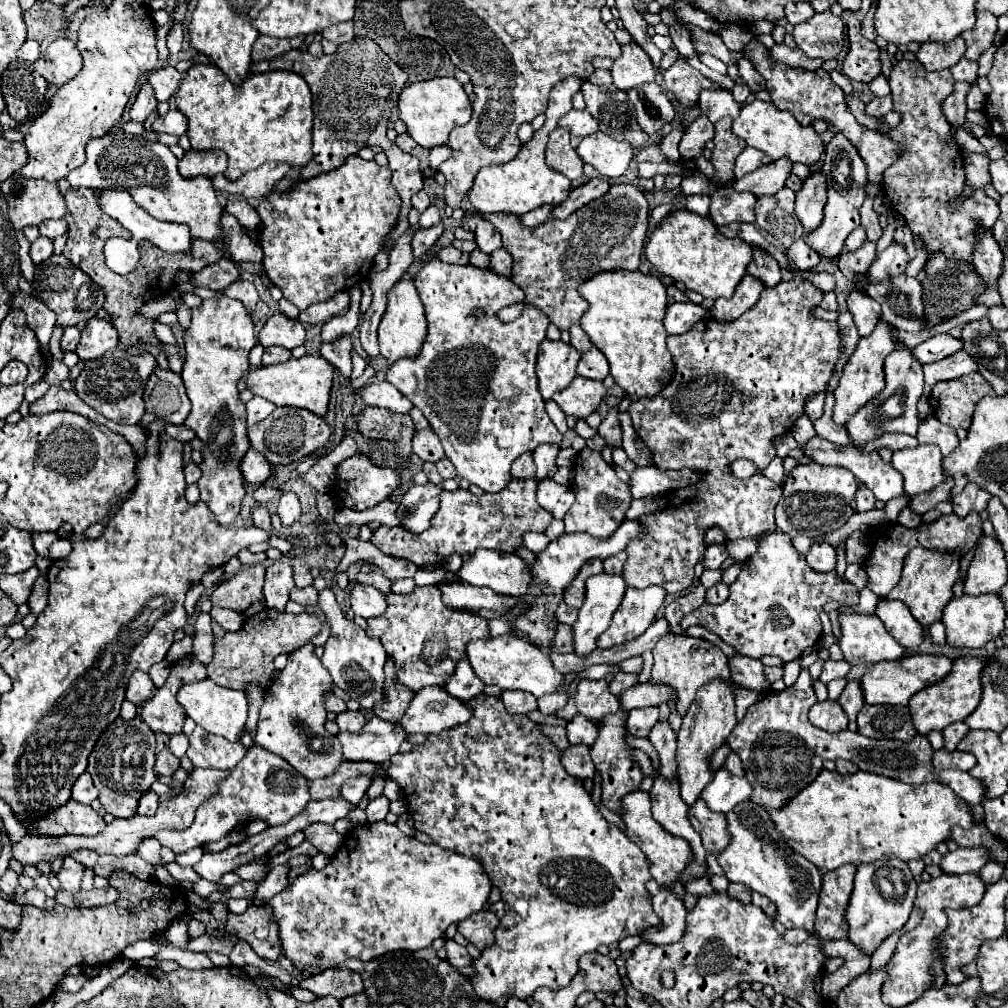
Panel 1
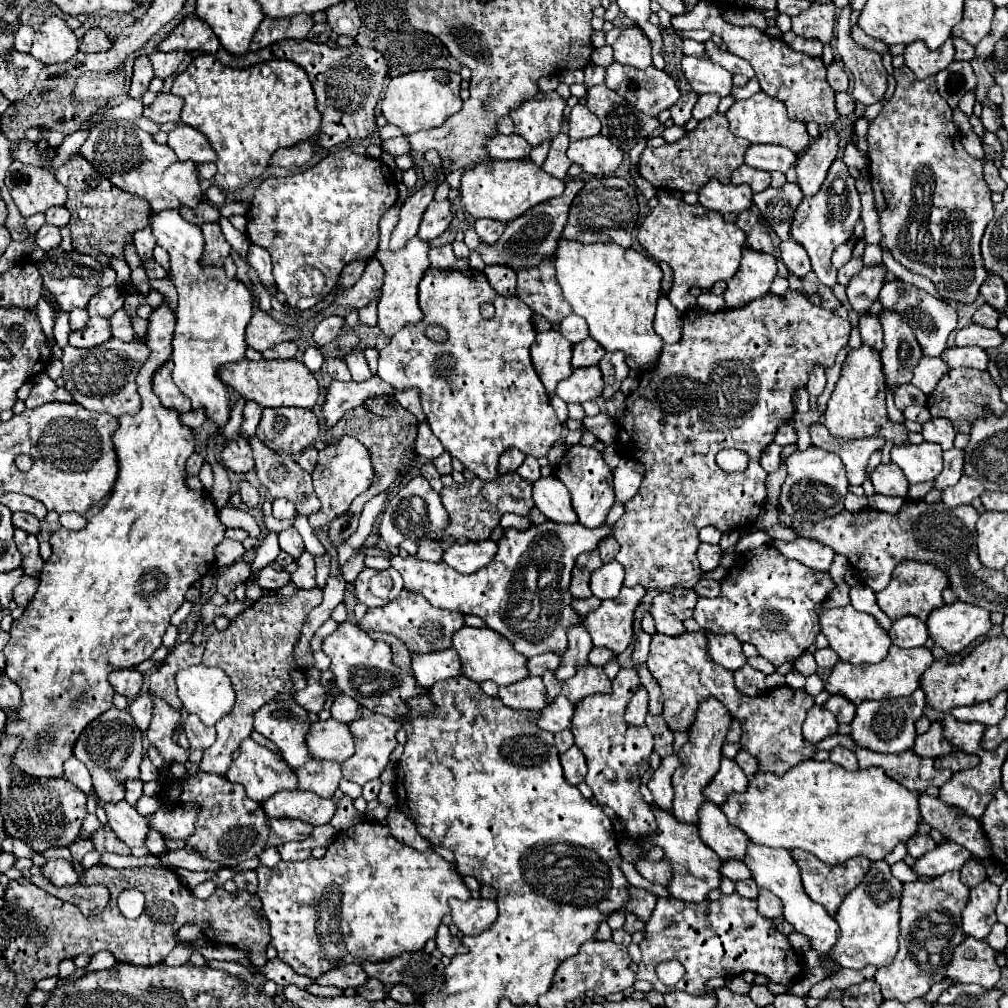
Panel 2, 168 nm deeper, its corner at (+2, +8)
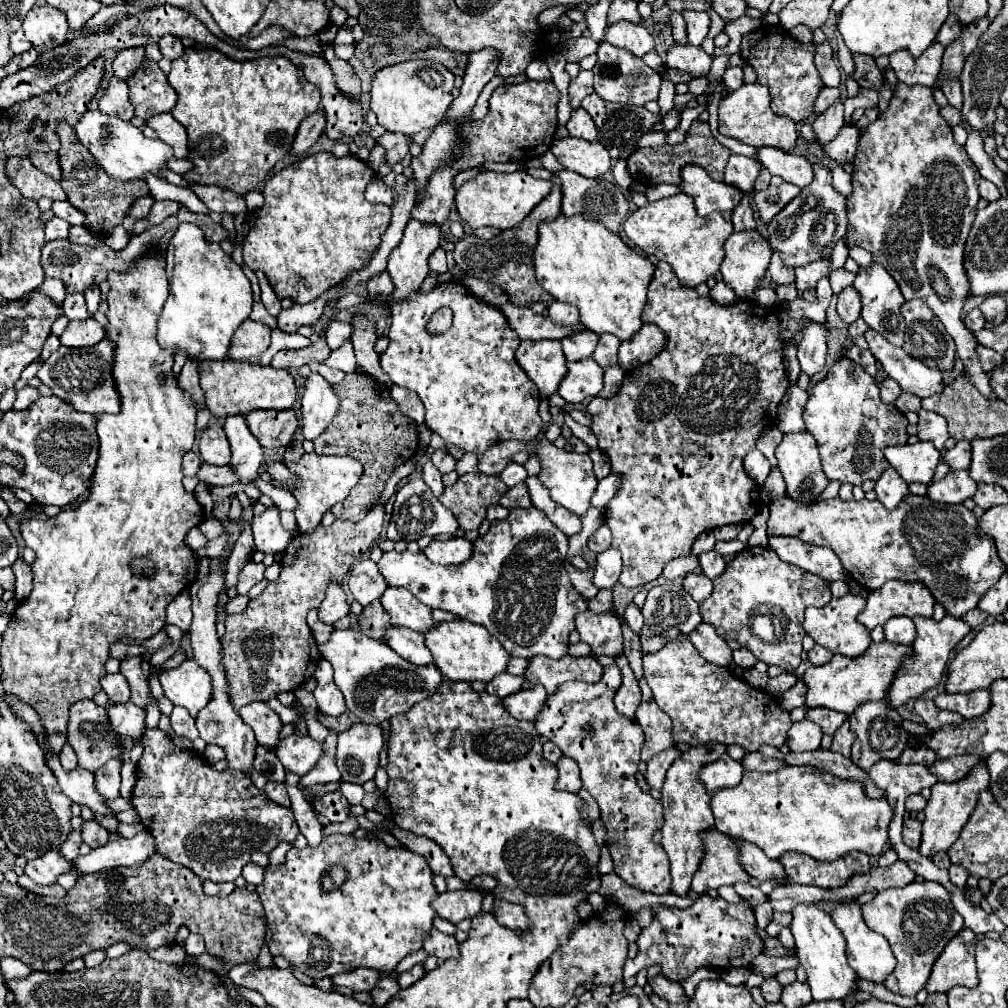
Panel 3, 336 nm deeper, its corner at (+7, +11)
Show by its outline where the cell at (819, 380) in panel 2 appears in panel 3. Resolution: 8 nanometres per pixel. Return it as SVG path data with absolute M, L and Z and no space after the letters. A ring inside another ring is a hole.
M808 322L798 342L798 360L808 376L814 376L824 368L826 358L826 328L818 322Z

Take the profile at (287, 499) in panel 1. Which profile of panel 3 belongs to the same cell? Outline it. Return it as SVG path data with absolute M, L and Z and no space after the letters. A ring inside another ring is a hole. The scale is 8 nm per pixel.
M268 508L264 514L252 518L252 534L256 550L264 554L284 552L288 542L292 540L292 534L282 528L276 508Z

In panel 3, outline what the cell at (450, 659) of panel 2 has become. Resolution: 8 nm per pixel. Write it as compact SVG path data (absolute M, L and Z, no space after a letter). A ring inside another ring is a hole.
M390 626L384 634L384 642L404 660L412 664L432 664L432 654L424 644L424 636L418 632L412 632L408 628L396 628Z

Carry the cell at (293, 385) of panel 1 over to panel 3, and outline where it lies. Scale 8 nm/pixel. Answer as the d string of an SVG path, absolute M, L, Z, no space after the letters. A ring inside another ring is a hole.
M202 360L198 364L200 386L204 390L206 408L214 416L234 416L248 414L252 410L288 410L296 402L296 384L290 372L252 366L250 362L234 362L234 360Z

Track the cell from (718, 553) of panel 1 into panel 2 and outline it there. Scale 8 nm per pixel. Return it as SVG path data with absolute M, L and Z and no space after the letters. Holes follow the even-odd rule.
M701 543L697 551L697 559L701 565L701 571L713 571L721 563L721 547L719 545L709 545Z

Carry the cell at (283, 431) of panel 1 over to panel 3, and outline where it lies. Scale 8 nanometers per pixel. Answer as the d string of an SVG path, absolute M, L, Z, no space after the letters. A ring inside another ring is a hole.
M252 410L244 418L250 432L264 448L288 446L298 428L298 418L292 410Z

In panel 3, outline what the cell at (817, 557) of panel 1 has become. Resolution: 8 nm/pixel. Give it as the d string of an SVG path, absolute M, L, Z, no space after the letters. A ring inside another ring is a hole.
M774 536L770 538L770 548L778 554L780 560L794 564L802 570L808 570L828 582L836 582L836 580L844 580L846 572L844 566L840 564L838 556L824 546L810 546L804 544L802 540L796 538L780 538Z

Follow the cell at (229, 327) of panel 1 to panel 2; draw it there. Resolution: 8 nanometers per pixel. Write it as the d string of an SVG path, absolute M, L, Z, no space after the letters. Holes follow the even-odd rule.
M177 209L159 213L149 211L149 221L157 245L171 257L171 279L179 293L173 335L173 381L191 399L193 409L205 409L207 419L213 425L223 427L229 421L229 387L221 383L217 371L227 361L245 359L245 327L253 315L253 295L239 279L229 279L223 269L203 269L199 265L203 233L197 225L185 221Z

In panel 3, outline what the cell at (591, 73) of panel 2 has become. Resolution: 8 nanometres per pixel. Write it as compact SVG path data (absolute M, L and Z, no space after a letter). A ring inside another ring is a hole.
M580 70L580 74L576 78L570 80L570 88L568 88L568 96L570 96L570 106L576 110L582 102L584 96L592 94L592 72L588 70Z

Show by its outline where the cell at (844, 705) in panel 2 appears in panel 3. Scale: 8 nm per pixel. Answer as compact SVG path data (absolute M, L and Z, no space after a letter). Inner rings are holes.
M812 708L806 712L806 720L812 720L814 724L820 724L822 732L824 734L830 734L834 736L834 732L844 724L848 716L842 714L842 712L834 712L834 710L828 710L828 708Z

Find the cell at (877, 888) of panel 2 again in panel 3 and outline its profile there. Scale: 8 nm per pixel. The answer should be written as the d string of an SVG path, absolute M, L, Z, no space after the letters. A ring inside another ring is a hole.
M844 902L838 904L832 912L832 920L836 922L836 926L840 928L842 936L846 938L846 956L848 956L848 964L852 966L852 970L858 974L860 980L868 980L874 984L884 984L884 980L890 976L890 972L896 968L896 958L892 956L890 944L884 940L884 936L876 934L874 930L870 930L860 914L860 904L856 902Z

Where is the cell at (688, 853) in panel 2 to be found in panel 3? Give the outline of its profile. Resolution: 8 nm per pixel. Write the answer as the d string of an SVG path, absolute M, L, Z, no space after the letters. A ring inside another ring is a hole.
M712 828L702 836L702 840L706 842L706 856L692 880L694 892L706 894L710 888L734 886L736 882L750 880L744 866L740 866L740 852L728 836Z

